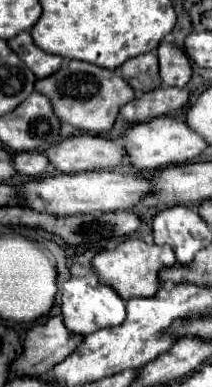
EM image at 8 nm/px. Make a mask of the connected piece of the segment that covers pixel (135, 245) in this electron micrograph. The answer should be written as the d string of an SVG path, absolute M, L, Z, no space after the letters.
M128 239L120 243L116 249L106 249L94 255L92 267L98 275L98 281L102 285L112 287L124 301L130 297L152 297L156 289L160 289L158 271L162 267L172 267L176 263L176 257L170 247L158 247L158 245L146 245L140 239Z

